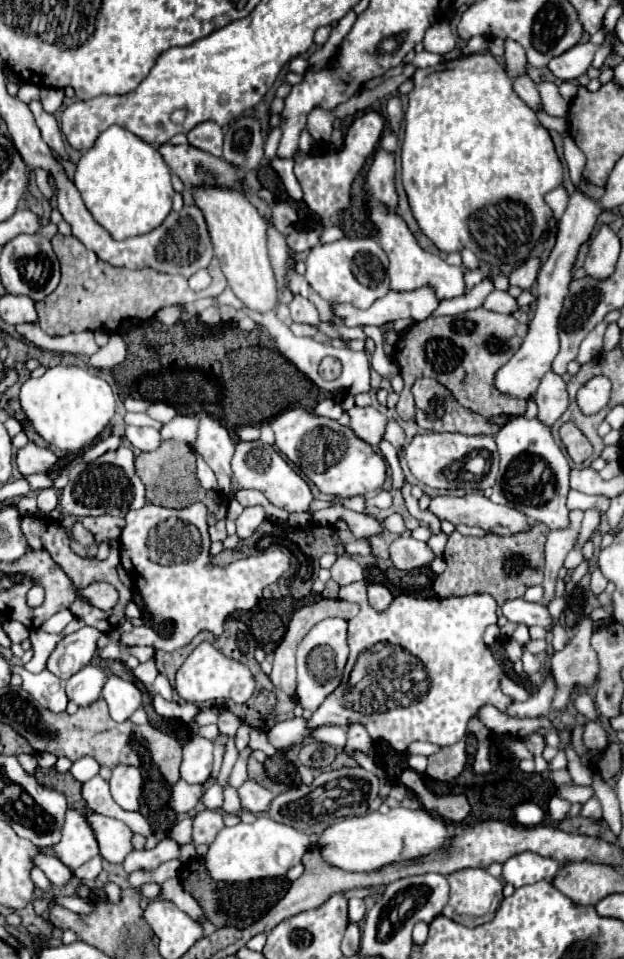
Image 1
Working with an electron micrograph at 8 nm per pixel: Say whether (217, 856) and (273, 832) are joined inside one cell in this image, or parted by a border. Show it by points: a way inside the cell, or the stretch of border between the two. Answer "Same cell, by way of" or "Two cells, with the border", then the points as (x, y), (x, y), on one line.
Same cell, by way of (242, 852)

